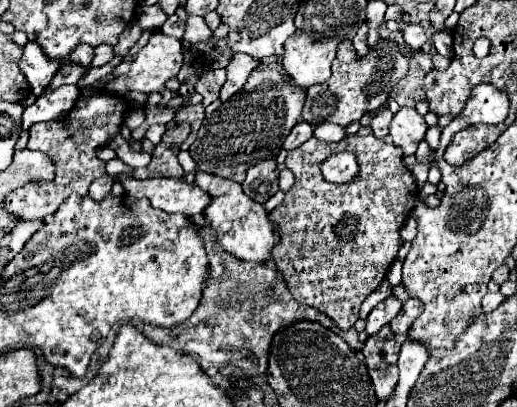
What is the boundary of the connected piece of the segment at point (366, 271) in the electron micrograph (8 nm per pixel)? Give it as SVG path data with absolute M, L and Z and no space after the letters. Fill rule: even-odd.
M360 127L356 135L346 135L338 143L322 143L316 137L304 145L288 151L286 167L294 173L294 185L286 193L284 201L268 215L276 225L280 241L272 247L272 261L282 273L292 297L298 303L306 303L322 313L326 313L340 331L348 331L358 321L358 311L362 301L386 279L390 265L396 261L402 247L400 229L410 217L416 199L418 185L412 171L402 163L404 151L392 145L390 137L376 139L370 127ZM350 151L358 159L358 175L348 183L330 183L322 177L320 165L324 159Z

